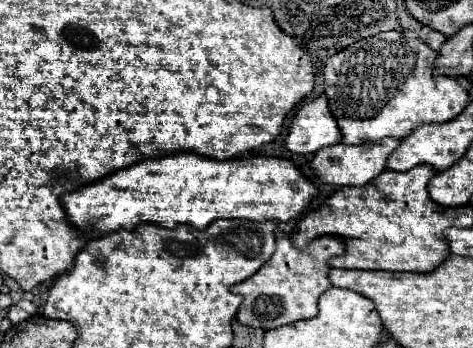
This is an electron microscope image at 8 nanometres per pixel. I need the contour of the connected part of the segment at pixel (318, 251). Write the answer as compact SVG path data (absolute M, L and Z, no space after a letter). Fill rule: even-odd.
M333 235L317 237L305 249L297 249L289 237L277 239L277 249L271 259L251 277L233 285L233 293L243 297L237 311L237 321L249 327L261 327L265 331L281 325L295 323L299 319L311 319L317 315L319 297L333 287L329 283L329 259L345 253L345 243Z

